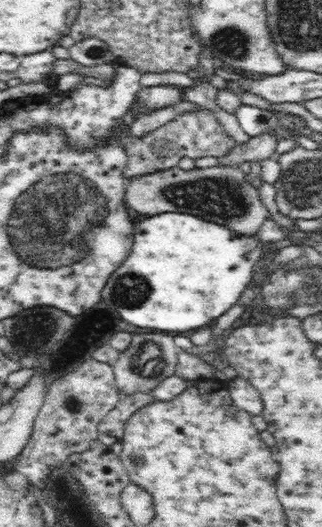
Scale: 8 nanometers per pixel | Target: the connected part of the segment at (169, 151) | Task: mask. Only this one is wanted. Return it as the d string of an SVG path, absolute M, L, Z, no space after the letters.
M207 109L185 111L164 126L153 130L151 134L143 134L142 138L126 139L123 143L127 155L127 164L123 174L127 179L155 171L167 170L177 166L182 158L205 158L216 156L219 158L227 154L235 145L235 140L224 130L217 121L215 114Z

